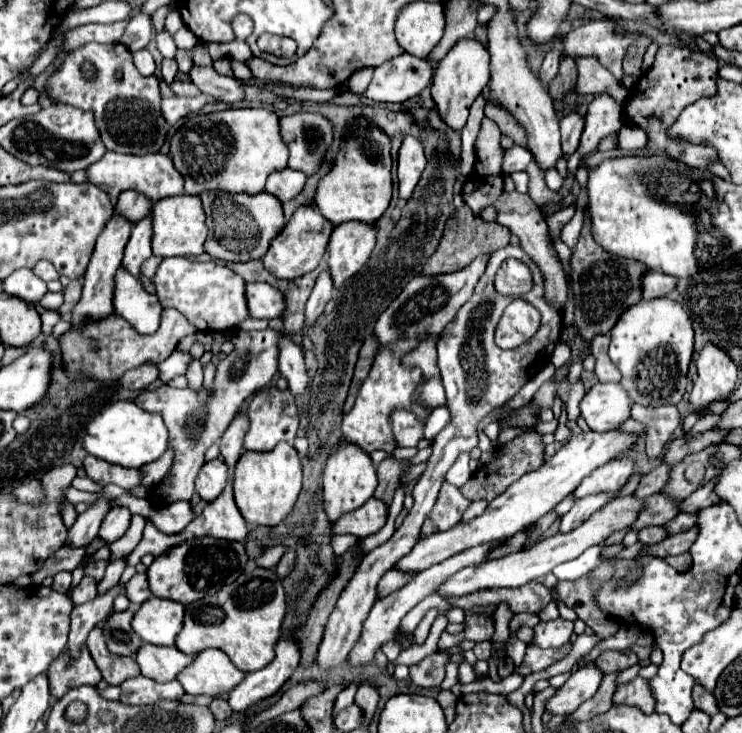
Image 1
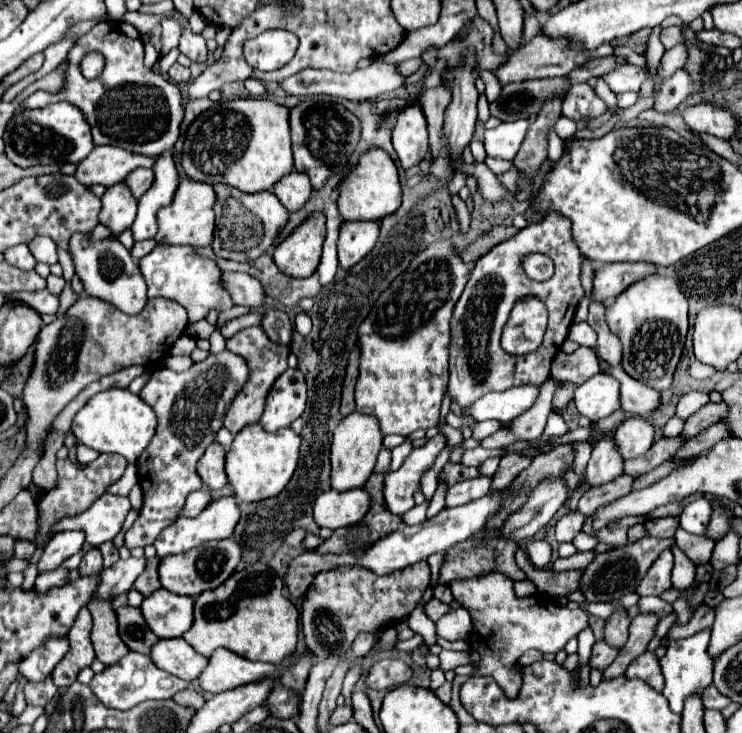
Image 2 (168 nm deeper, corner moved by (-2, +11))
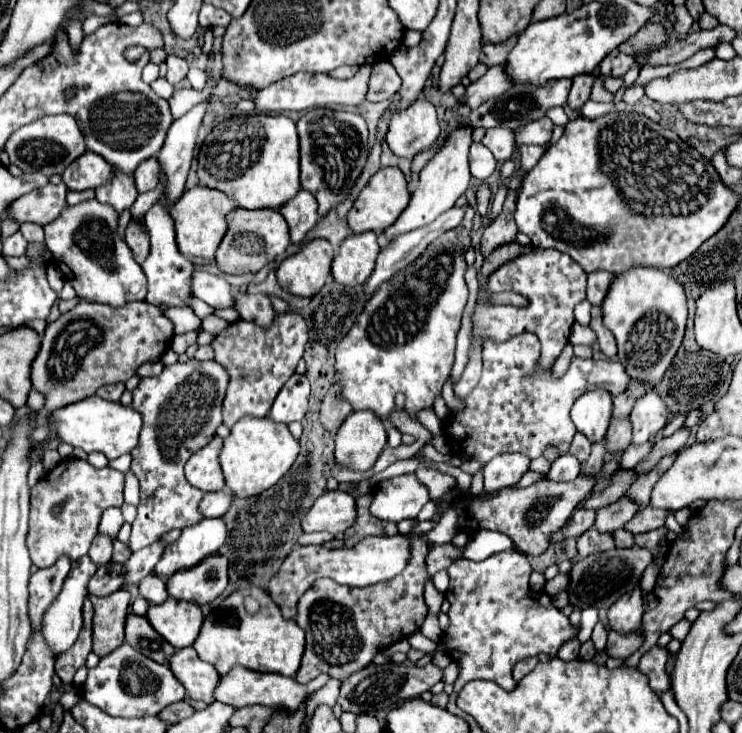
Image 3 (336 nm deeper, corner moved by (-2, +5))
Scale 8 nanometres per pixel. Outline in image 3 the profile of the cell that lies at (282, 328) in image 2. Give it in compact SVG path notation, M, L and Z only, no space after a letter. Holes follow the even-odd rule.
M235 292L235 310L243 320L251 320L261 326L269 326L269 322L273 322L273 316L275 316L271 302L265 294Z

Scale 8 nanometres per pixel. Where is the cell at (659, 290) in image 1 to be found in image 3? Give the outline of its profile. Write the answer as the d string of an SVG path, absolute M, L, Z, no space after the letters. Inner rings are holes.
M591 272L587 274L587 300L591 304L601 304L607 296L607 288L611 284L613 274L607 272Z

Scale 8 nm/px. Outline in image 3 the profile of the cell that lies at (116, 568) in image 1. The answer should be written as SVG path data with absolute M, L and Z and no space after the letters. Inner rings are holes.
M189 360L187 364L177 362L173 366L165 366L165 370L159 376L141 378L137 388L133 390L131 406L143 418L139 444L131 450L131 458L133 458L131 470L135 472L135 476L139 478L139 484L141 484L141 502L137 506L137 518L133 520L133 530L131 530L131 538L129 538L129 548L133 552L143 546L149 546L151 542L155 542L155 538L161 538L163 534L171 532L173 528L193 526L195 522L203 520L203 514L199 510L203 492L193 488L185 480L183 466L195 450L201 450L215 436L215 430L221 424L221 404L223 404L225 390L227 390L227 372L215 360L211 360L211 362Z

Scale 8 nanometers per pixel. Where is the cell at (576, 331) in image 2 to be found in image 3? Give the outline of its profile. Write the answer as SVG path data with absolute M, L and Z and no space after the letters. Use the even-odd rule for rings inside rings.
M587 300L577 304L574 309L575 320L583 326L589 325L591 319L591 308L592 305Z

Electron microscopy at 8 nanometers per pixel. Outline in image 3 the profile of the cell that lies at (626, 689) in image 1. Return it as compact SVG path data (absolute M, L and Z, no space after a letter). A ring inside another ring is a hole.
M653 646L641 660L639 660L639 670L647 674L649 684L655 692L665 692L671 688L671 680L667 676L667 660L671 652L665 646Z

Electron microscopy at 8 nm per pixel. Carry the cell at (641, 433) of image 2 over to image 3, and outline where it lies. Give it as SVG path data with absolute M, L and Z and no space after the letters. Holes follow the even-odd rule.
M655 390L639 396L631 410L633 444L645 444L651 434L659 432L667 424L667 416L667 406Z

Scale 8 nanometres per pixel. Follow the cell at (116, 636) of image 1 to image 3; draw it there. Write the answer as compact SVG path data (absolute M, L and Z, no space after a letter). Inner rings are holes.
M133 612L127 616L125 642L159 664L169 664L169 658L175 654L175 648L149 624L149 620Z

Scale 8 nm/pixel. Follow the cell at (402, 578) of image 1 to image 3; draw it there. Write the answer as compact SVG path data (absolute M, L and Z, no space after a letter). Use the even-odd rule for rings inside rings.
M449 502L439 504L443 508L443 516L439 526L429 530L425 536L417 536L411 540L411 556L401 574L387 582L379 582L375 586L351 588L321 578L303 594L299 600L299 610L295 622L307 632L307 646L303 654L301 668L295 676L299 684L307 684L319 674L329 674L329 678L345 680L353 672L363 670L371 664L375 654L387 650L391 644L411 636L417 632L427 616L427 604L423 600L423 586L431 578L425 570L425 554L427 542L451 542L455 536L455 512L449 510Z

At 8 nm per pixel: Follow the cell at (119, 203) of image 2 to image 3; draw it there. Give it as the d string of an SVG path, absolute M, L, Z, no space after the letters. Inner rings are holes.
M113 170L113 172L115 174L111 176L111 180L95 190L95 198L99 198L99 202L107 202L107 204L115 206L115 210L123 212L125 208L131 208L131 204L135 202L137 188L133 182L133 174L125 174L121 170Z

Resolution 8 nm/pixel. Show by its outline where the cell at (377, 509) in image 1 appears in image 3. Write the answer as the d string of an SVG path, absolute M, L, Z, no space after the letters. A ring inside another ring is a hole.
M327 490L301 520L303 532L345 532L355 522L355 500L345 492Z

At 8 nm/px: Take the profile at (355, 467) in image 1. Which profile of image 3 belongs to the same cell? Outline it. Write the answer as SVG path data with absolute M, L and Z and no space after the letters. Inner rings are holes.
M371 410L351 412L335 434L335 460L351 470L371 470L387 444L385 424Z

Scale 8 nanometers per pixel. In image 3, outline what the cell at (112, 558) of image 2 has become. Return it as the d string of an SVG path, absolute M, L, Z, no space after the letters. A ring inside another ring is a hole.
M115 538L115 540L113 540L113 562L127 562L129 556L131 556L129 546Z

